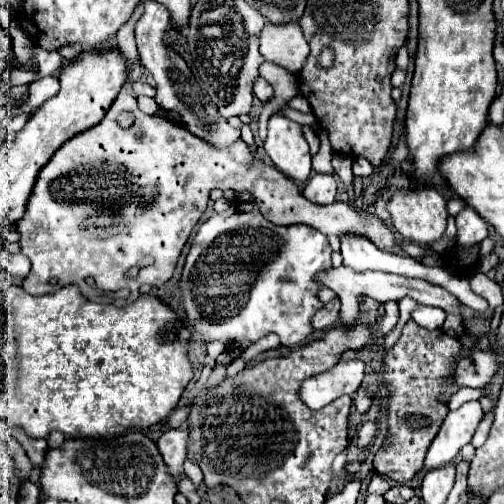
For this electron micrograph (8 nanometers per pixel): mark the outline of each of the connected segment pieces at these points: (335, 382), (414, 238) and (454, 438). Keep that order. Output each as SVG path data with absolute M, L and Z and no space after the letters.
M361 359L339 361L327 373L309 377L301 385L301 399L311 409L321 409L341 395L351 395L361 387L365 363Z
M421 187L421 189L415 189L415 191L409 191L409 193L395 193L395 197L391 197L389 205L387 205L389 213L391 213L391 221L393 221L393 227L395 231L411 241L411 243L417 243L417 245L425 245L429 247L431 243L439 241L445 233L445 227L447 227L447 203L445 199L431 187Z
M467 401L459 409L449 411L427 451L425 469L437 469L451 463L461 447L471 441L483 415L485 411L479 401Z

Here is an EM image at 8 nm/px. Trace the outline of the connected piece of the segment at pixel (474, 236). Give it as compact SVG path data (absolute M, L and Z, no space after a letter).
M465 207L455 219L457 219L457 249L479 245L487 237L487 223L471 207Z

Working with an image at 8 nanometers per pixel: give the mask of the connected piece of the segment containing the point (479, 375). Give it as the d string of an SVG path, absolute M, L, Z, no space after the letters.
M479 337L469 357L461 359L455 369L459 387L485 387L499 367L499 357L485 337Z

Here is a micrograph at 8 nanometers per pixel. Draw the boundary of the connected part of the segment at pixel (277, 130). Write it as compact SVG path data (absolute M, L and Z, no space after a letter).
M273 115L269 119L269 133L263 143L273 165L293 181L307 181L311 175L309 145L301 133L301 125Z

